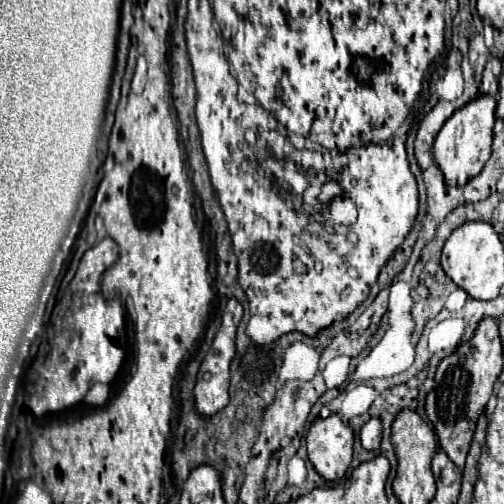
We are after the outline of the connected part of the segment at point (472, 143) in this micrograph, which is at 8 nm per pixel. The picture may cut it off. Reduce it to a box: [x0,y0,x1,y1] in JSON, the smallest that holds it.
[434,93,496,185]

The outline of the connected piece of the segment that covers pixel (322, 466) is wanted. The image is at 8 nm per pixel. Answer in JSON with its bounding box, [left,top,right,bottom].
[306,415,354,481]

